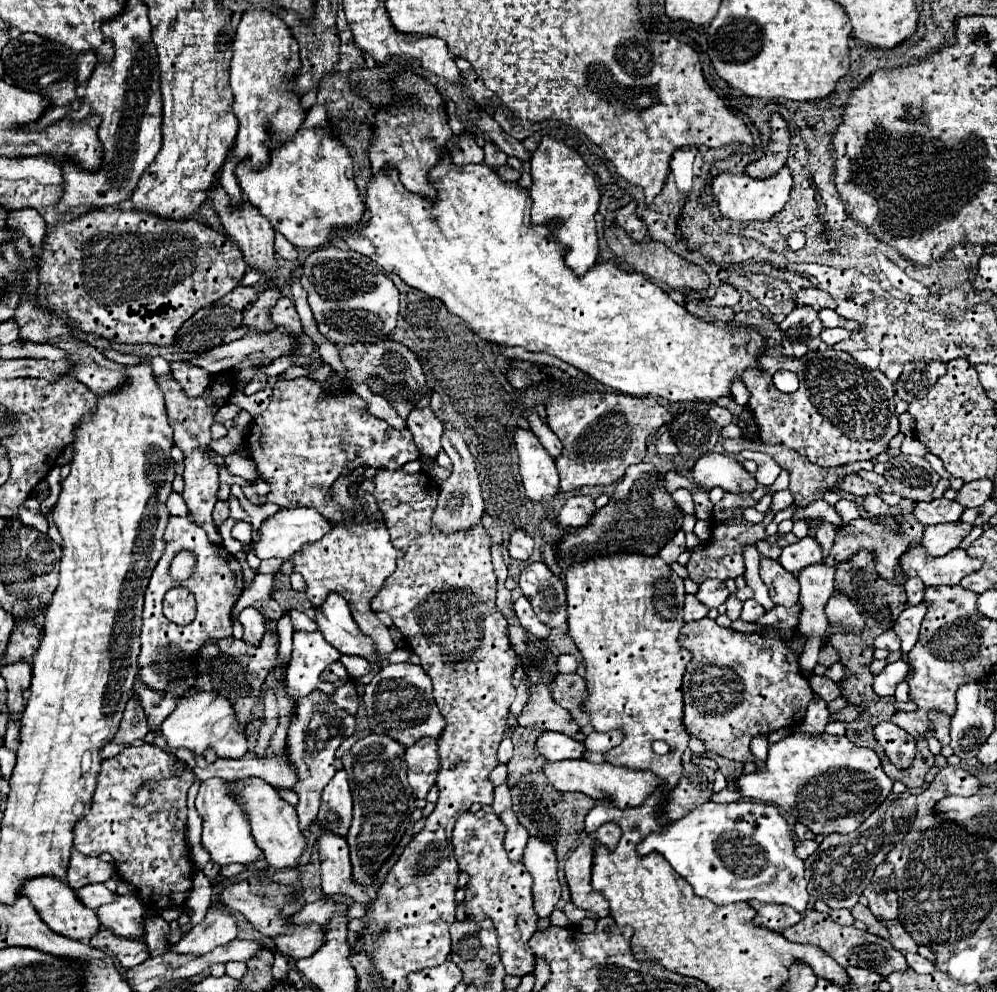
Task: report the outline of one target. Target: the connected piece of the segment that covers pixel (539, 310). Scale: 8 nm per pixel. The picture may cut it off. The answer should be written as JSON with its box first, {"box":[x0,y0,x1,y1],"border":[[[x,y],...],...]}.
{"box":[345,152,763,402],"border":[[[449,152],[443,154],[441,162],[429,172],[429,180],[437,190],[437,200],[429,202],[425,198],[419,198],[417,194],[407,192],[395,170],[381,170],[379,176],[371,178],[371,184],[367,188],[367,196],[365,196],[365,204],[369,210],[369,222],[365,228],[361,230],[349,230],[345,232],[345,242],[349,244],[351,250],[361,252],[363,256],[371,258],[373,262],[377,262],[383,270],[397,274],[405,284],[429,294],[431,298],[439,298],[447,310],[455,316],[459,316],[461,320],[465,320],[471,330],[493,344],[501,344],[501,346],[521,346],[529,352],[545,352],[551,354],[579,370],[583,370],[585,374],[589,374],[593,380],[615,388],[619,392],[625,392],[629,396],[659,396],[665,398],[669,402],[717,402],[721,396],[729,396],[729,388],[735,380],[741,380],[741,374],[747,368],[759,368],[759,358],[761,358],[761,348],[763,348],[763,338],[758,332],[745,328],[735,328],[723,322],[703,322],[699,318],[695,318],[693,314],[689,314],[683,306],[675,304],[667,292],[663,292],[659,286],[655,286],[653,282],[649,282],[645,276],[641,274],[631,274],[625,270],[619,270],[615,264],[607,262],[607,264],[595,264],[585,276],[577,278],[563,262],[563,250],[561,246],[551,238],[551,230],[547,230],[547,226],[533,226],[531,224],[531,198],[529,198],[529,190],[521,188],[517,182],[503,182],[495,170],[487,168],[485,164],[469,164],[469,166],[455,166],[451,164],[451,156]]]}

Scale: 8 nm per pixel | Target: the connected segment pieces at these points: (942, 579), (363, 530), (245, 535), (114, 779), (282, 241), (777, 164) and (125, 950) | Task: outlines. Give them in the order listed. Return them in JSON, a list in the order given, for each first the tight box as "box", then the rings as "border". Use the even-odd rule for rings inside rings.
[{"box":[901,546,981,586],"border":[[[915,546],[901,556],[901,568],[907,576],[921,578],[925,586],[941,586],[959,584],[963,576],[981,568],[981,560],[969,558],[961,548],[939,558],[929,558],[921,546]]]},{"box":[289,466,399,662],"border":[[[359,466],[351,474],[337,478],[331,486],[331,500],[341,506],[343,514],[349,516],[351,522],[349,524],[345,520],[335,522],[319,542],[313,542],[311,546],[303,546],[303,550],[299,550],[295,558],[289,558],[289,562],[293,564],[293,570],[305,578],[305,584],[307,584],[305,594],[313,606],[323,604],[329,592],[339,592],[347,600],[359,630],[371,636],[371,640],[375,642],[375,652],[379,660],[385,662],[397,646],[389,636],[389,628],[377,620],[375,612],[369,606],[369,600],[377,594],[385,578],[395,570],[395,560],[399,552],[393,548],[389,540],[387,526],[383,522],[383,516],[379,514],[379,508],[375,506],[373,494],[369,492],[359,494],[359,490],[355,494],[351,492],[351,486],[357,482],[357,478],[363,476],[363,472],[365,468]]]},{"box":[233,520,251,544],"border":[[[237,520],[235,522],[235,526],[233,526],[233,538],[237,538],[239,542],[243,542],[243,544],[247,544],[249,540],[251,540],[251,528],[249,528],[251,524],[249,522],[245,522],[245,520]]]},{"box":[73,744,193,906],"border":[[[139,744],[139,746],[127,746],[117,756],[103,760],[101,770],[97,774],[97,788],[93,794],[91,810],[87,816],[83,816],[75,824],[75,840],[73,846],[86,856],[98,857],[101,852],[109,852],[115,860],[115,870],[121,876],[121,880],[135,886],[137,896],[145,906],[181,906],[185,904],[191,884],[193,884],[193,864],[189,860],[187,844],[185,844],[185,824],[187,824],[187,790],[193,784],[193,772],[187,764],[175,762],[173,756],[163,752],[161,748],[153,744]],[[143,782],[151,782],[153,796],[143,806],[137,808],[131,804],[133,794]]]},{"box":[275,234,297,260],"border":[[[275,234],[275,252],[279,254],[279,256],[283,256],[285,260],[295,260],[297,258],[297,248],[287,240],[287,238],[283,238],[283,234]]]},{"box":[745,114,791,178],"border":[[[773,114],[771,116],[771,142],[765,154],[757,162],[747,164],[745,172],[751,178],[769,178],[777,174],[787,164],[789,142],[791,142],[791,136],[789,136],[785,120],[779,114]]]},{"box":[89,930,147,968],"border":[[[99,930],[89,940],[89,944],[95,948],[107,946],[121,960],[121,966],[125,966],[125,968],[133,968],[147,960],[147,946],[143,942],[131,942],[127,938],[117,938],[109,930]]]}]

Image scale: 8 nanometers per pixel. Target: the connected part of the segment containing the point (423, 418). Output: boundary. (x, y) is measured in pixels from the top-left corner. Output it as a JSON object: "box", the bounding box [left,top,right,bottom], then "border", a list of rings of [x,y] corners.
{"box":[405,410,443,458],"border":[[[411,410],[409,418],[405,420],[407,428],[413,434],[415,446],[419,448],[421,456],[435,458],[443,448],[441,448],[441,438],[443,438],[443,424],[439,418],[429,410]]]}

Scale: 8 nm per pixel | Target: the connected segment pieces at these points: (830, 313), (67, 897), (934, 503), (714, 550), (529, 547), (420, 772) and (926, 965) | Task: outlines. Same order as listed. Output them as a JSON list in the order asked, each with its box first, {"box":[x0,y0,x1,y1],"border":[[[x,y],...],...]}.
[{"box":[819,310,859,332],"border":[[[819,310],[819,318],[821,318],[821,322],[823,322],[823,326],[825,326],[825,328],[841,326],[841,328],[851,330],[851,332],[859,328],[859,324],[857,324],[857,322],[853,322],[853,320],[847,320],[847,318],[839,316],[835,310]]]},{"box":[23,876,99,940],"border":[[[51,876],[29,878],[27,882],[23,882],[23,894],[31,900],[31,904],[39,912],[41,920],[57,934],[63,934],[73,940],[81,940],[81,938],[91,938],[99,930],[97,914],[91,908],[83,906],[83,902],[79,902],[79,898],[71,890],[71,886],[67,886],[67,882],[63,882],[63,880],[55,880]]]},{"box":[915,498,963,526],"border":[[[939,498],[939,500],[931,500],[931,502],[917,502],[915,504],[915,518],[929,526],[929,524],[943,524],[943,522],[957,522],[961,518],[963,506],[947,500],[947,498]]]},{"box":[686,492,767,584],"border":[[[725,492],[721,502],[715,504],[715,510],[713,510],[713,525],[711,540],[705,544],[705,552],[703,554],[691,554],[691,558],[686,564],[686,568],[689,573],[689,578],[697,584],[701,584],[703,580],[707,578],[719,578],[719,580],[725,580],[725,578],[737,578],[745,572],[745,564],[743,564],[743,556],[741,556],[741,548],[745,544],[755,544],[757,540],[763,540],[767,538],[765,536],[765,526],[761,524],[753,524],[749,522],[743,522],[741,524],[735,524],[731,522],[731,514],[737,506],[755,506],[755,500],[749,496],[749,494],[731,494],[731,492]]]},{"box":[507,528,533,560],"border":[[[519,528],[519,530],[511,532],[507,548],[509,548],[509,556],[513,560],[527,560],[533,552],[533,538],[525,530]]]},{"box":[403,738,439,798],"border":[[[421,738],[413,746],[405,748],[403,760],[407,764],[407,780],[415,798],[425,798],[429,788],[435,784],[435,776],[439,770],[437,740]]]},{"box":[905,954,935,974],"border":[[[905,954],[905,958],[907,958],[907,964],[909,964],[909,968],[913,968],[915,972],[919,972],[919,974],[931,974],[933,970],[935,970],[935,966],[927,960],[927,958],[923,958],[921,954]]]}]

